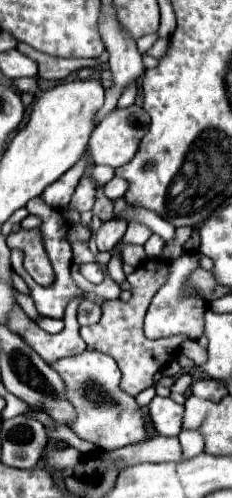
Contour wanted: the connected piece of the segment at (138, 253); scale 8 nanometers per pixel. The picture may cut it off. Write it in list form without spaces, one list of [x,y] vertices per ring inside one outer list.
[[[118,242],[118,248],[120,248],[120,254],[122,254],[122,260],[130,266],[138,266],[146,260],[146,252],[142,246],[136,246],[136,244],[124,244],[124,242]]]

